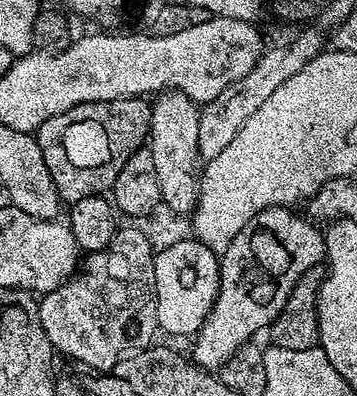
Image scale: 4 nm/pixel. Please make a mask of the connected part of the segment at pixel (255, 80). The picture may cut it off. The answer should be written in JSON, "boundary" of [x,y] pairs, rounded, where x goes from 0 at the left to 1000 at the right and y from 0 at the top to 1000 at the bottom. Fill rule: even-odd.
{"boundary":[[[843,71],[812,106],[765,116],[756,126],[751,119],[714,162],[714,172],[703,172],[703,182],[681,192],[681,202],[658,202],[658,212],[625,222],[625,232],[613,232],[602,253],[560,270],[557,391],[566,402],[613,394],[613,384],[625,384],[625,374],[636,374],[636,364],[647,364],[647,354],[669,343],[669,323],[681,323],[681,313],[692,313],[692,303],[703,303],[703,293],[714,293],[714,283],[737,273],[737,260],[770,235],[770,222],[782,222],[782,212],[804,212],[804,202],[815,202],[826,182],[846,177],[877,144],[902,134],[896,81],[849,73],[860,71]]]}

